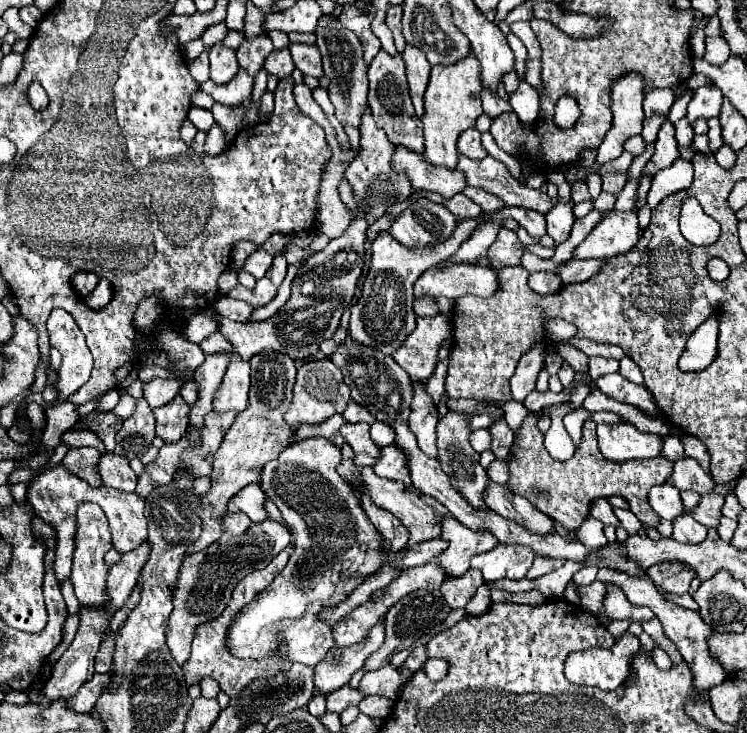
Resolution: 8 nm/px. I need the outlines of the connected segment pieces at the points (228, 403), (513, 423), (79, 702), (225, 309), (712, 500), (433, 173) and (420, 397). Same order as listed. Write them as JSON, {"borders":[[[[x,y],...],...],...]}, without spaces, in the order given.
{"borders":[[[[238,353],[232,355],[228,371],[222,379],[222,385],[214,393],[214,409],[224,411],[242,411],[248,405],[248,389],[250,389],[250,363],[242,361]]],[[[510,400],[506,403],[488,403],[488,405],[496,405],[502,407],[505,412],[505,421],[513,432],[516,432],[522,421],[529,414],[529,411],[520,402]]],[[[96,673],[90,681],[86,681],[70,699],[66,699],[66,709],[74,713],[92,713],[94,701],[98,701],[102,689],[110,683],[110,673]]],[[[220,297],[216,303],[214,303],[214,309],[222,315],[222,317],[228,317],[228,319],[234,319],[234,321],[248,321],[250,313],[252,313],[252,307],[246,305],[244,301],[236,301],[236,299],[230,299],[230,297]]],[[[710,493],[710,495],[702,495],[698,507],[692,511],[692,515],[706,527],[718,527],[720,525],[720,517],[722,517],[722,505],[724,505],[724,497]]],[[[396,147],[394,169],[410,177],[412,187],[418,191],[434,191],[444,199],[452,199],[456,193],[462,193],[466,187],[466,177],[462,171],[450,171],[446,167],[434,167],[426,163],[420,153]]],[[[412,381],[412,393],[414,397],[410,403],[410,417],[408,417],[410,431],[414,433],[418,447],[428,457],[438,457],[436,431],[434,431],[438,423],[438,409],[434,401],[430,401],[424,381]]]]}

